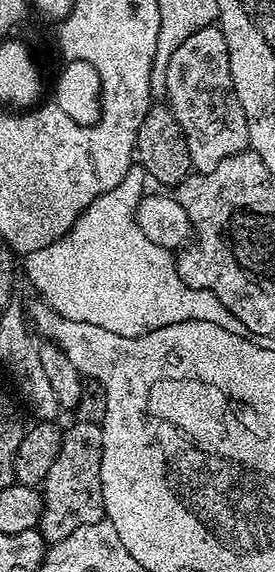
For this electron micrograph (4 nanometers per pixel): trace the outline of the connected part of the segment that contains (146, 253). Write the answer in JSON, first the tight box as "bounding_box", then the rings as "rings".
{"bounding_box":[22,162,249,337],"rings":[[[134,162],[123,179],[105,194],[97,196],[91,206],[87,206],[87,210],[79,216],[67,235],[49,246],[24,255],[22,260],[25,274],[38,291],[38,297],[63,318],[73,322],[90,322],[93,326],[101,326],[124,337],[138,337],[139,334],[185,321],[213,322],[240,336],[249,336],[247,326],[243,326],[243,322],[239,322],[239,318],[235,318],[215,294],[187,286],[179,277],[174,253],[156,245],[139,229],[136,212],[146,191],[145,184],[147,185],[145,167]]]}

